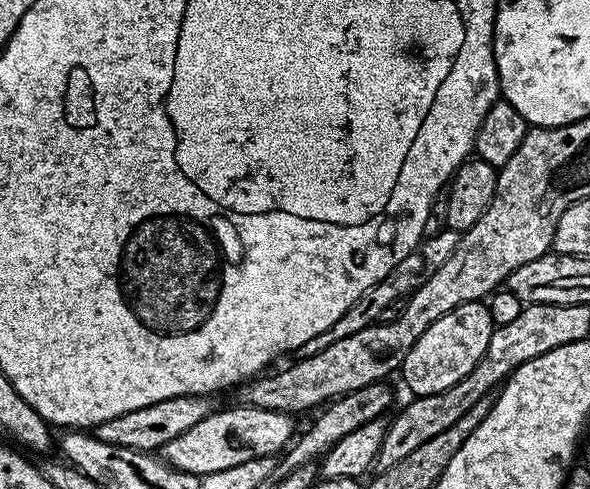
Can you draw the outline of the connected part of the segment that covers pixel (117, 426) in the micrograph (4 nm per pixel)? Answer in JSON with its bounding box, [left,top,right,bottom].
[94,394,214,452]

